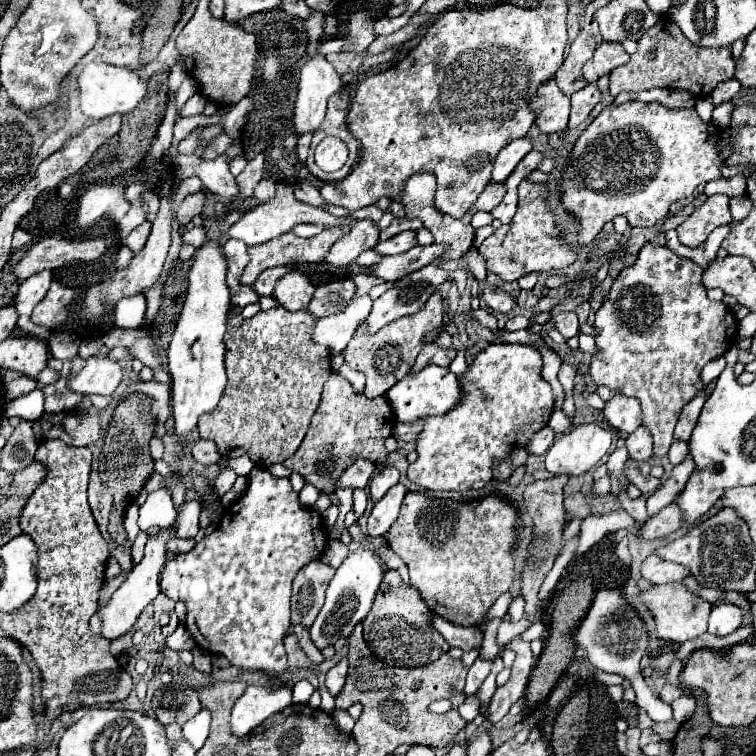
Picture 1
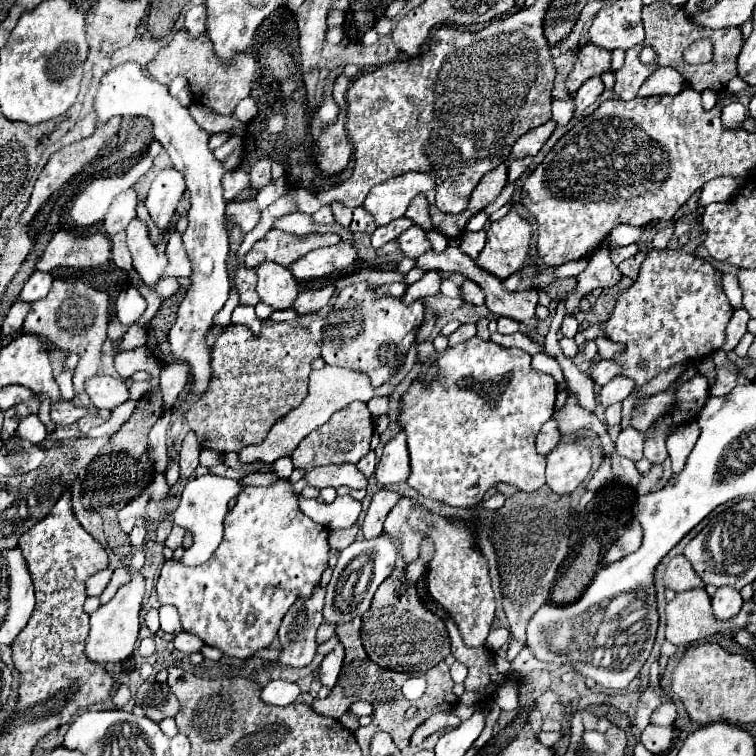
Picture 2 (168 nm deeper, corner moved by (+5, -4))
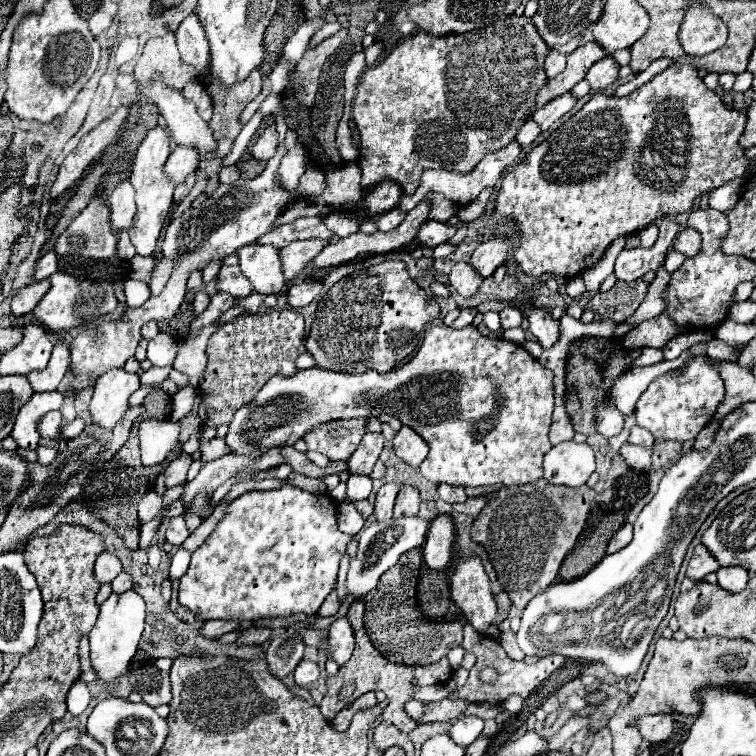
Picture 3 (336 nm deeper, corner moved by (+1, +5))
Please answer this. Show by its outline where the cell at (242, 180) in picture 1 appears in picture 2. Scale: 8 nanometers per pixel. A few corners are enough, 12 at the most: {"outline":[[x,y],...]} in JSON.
{"outline":[[241,169],[227,171],[221,179],[223,197],[237,197],[249,185],[249,175]]}

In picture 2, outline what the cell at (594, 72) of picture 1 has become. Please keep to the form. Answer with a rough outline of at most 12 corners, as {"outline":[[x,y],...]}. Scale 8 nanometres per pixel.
{"outline":[[589,43],[565,81],[569,93],[611,69],[611,51]]}

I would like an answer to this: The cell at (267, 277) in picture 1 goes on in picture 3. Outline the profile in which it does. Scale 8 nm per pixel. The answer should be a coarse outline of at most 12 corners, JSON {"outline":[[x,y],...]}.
{"outline":[[237,252],[223,260],[219,292],[241,300],[253,292],[241,274]]}

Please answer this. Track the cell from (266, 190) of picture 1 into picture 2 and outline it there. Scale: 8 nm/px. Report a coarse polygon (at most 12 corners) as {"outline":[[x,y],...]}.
{"outline":[[271,159],[251,165],[251,187],[261,189],[271,181]]}

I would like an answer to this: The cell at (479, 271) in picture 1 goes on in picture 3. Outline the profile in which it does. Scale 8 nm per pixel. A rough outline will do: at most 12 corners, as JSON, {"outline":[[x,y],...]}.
{"outline":[[457,262],[449,282],[459,296],[473,296],[483,278],[471,264]]}

